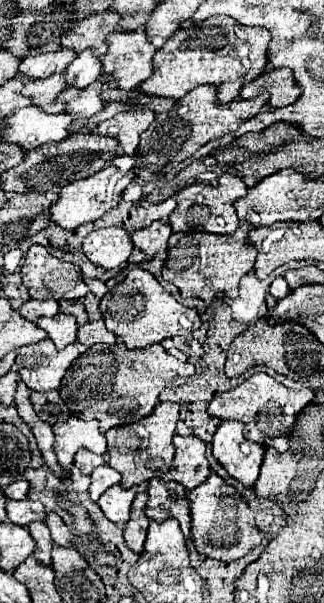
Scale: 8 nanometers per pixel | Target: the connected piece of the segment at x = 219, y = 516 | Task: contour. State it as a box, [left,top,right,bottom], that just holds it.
[187,474,271,562]

